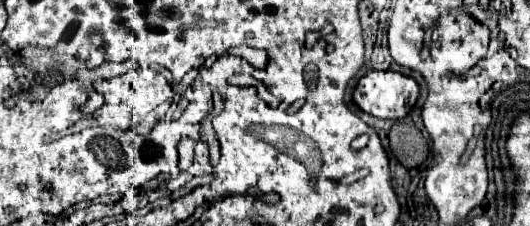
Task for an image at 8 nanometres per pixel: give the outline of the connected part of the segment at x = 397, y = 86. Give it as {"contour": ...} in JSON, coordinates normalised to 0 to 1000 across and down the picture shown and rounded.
{"contour":[[[698,314],[668,403],[668,456],[721,527],[758,527],[789,438],[789,367],[751,314]]]}

